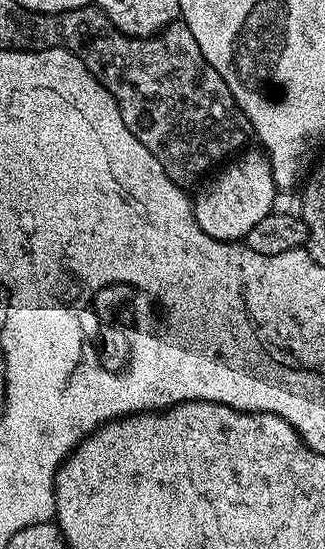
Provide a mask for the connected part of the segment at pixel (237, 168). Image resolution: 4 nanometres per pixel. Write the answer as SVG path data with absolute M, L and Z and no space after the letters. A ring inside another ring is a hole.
M244 150L238 157L232 158L222 170L212 174L198 188L200 191L193 195L197 225L201 225L201 229L205 229L209 237L222 243L246 240L249 229L253 229L272 212L271 206L277 188L273 181L271 162L266 151L251 150ZM219 173L220 175L217 175Z

